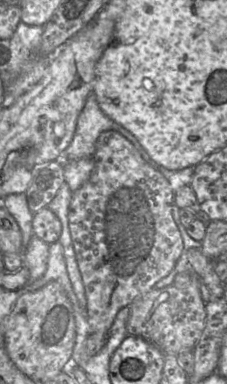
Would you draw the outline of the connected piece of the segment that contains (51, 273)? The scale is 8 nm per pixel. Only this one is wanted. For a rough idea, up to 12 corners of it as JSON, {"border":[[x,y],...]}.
{"border":[[60,241],[49,246],[45,273],[26,286],[36,291],[49,282],[63,287],[73,313],[79,303],[73,291]]}

